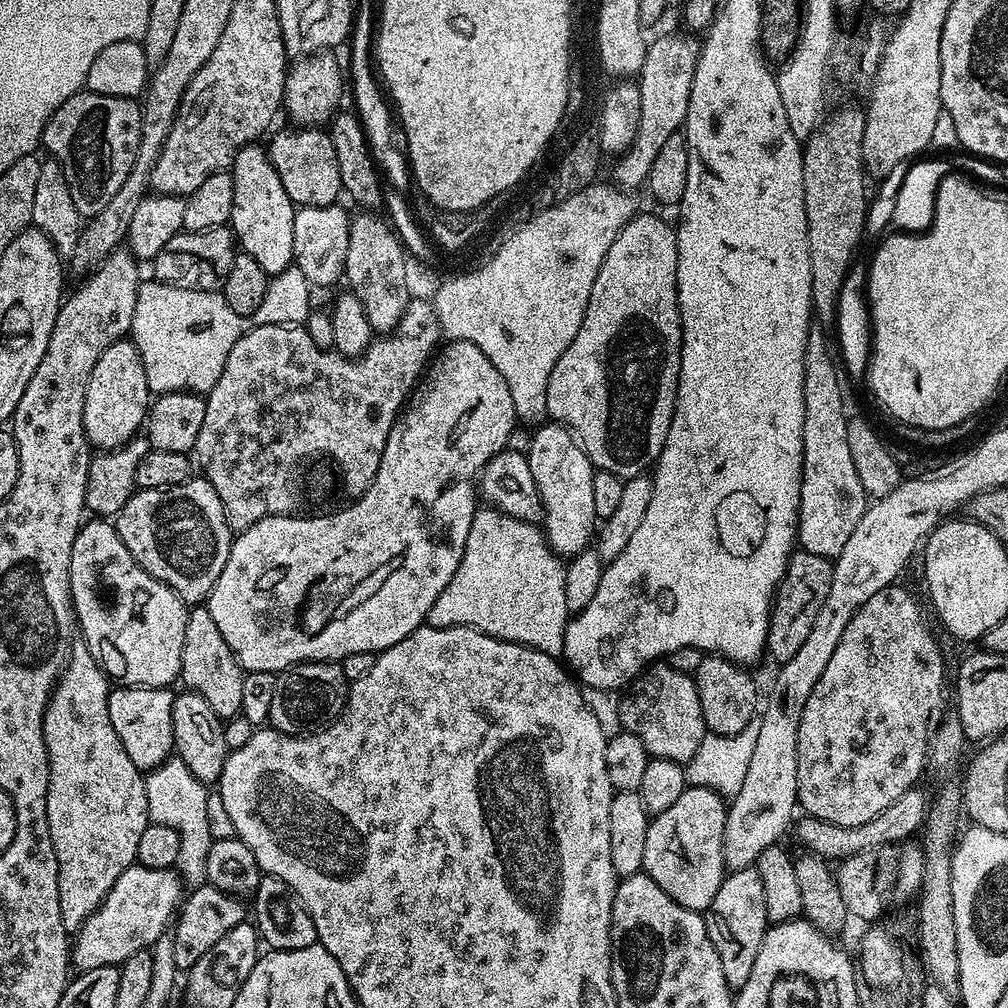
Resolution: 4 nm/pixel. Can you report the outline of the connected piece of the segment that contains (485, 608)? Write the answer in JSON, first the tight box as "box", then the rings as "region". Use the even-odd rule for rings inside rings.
{"box":[426,506,570,658],"region":[[[491,506],[481,507],[470,522],[466,546],[446,590],[430,606],[426,621],[429,628],[476,628],[499,640],[525,644],[557,658],[564,655],[564,628],[570,619],[565,601],[565,561],[548,545],[548,538],[537,525],[499,512]]]}

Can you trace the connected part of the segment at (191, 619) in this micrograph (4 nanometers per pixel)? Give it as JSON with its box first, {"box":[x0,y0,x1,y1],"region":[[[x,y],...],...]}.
{"box":[179,606,245,718],"region":[[[196,606],[189,611],[186,622],[186,638],[182,646],[182,666],[179,679],[184,680],[185,689],[202,694],[206,702],[210,702],[210,710],[221,718],[240,715],[242,706],[242,682],[245,669],[236,661],[236,655],[226,646],[226,638],[222,638],[222,630],[214,618],[210,618],[207,607]]]}

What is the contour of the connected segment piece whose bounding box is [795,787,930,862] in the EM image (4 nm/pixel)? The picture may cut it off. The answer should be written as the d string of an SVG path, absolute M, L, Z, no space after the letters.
M919 787L912 788L897 804L891 804L878 818L870 818L870 822L862 822L862 826L834 826L830 822L822 822L813 816L804 816L801 824L795 825L796 836L800 839L801 849L819 856L825 862L845 860L848 856L858 854L867 848L883 848L895 845L895 840L903 841L907 832L919 833L924 826L930 803L929 793L920 792Z

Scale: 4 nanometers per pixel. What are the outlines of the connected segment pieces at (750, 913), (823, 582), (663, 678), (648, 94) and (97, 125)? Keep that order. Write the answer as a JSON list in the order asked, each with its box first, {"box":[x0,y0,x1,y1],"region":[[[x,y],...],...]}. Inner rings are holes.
[{"box":[703,867,770,990],"region":[[[756,867],[729,871],[703,917],[710,942],[714,942],[714,950],[718,950],[718,962],[722,962],[722,975],[729,988],[739,990],[746,986],[746,978],[750,978],[754,958],[758,958],[758,946],[762,946],[762,938],[770,927],[762,895],[762,878]]]},{"box":[767,550,833,665],"region":[[[803,550],[793,551],[788,557],[788,565],[776,595],[772,598],[772,612],[768,615],[767,655],[776,659],[777,665],[782,665],[806,642],[810,630],[814,626],[814,618],[818,618],[818,610],[822,610],[822,602],[826,602],[826,594],[830,594],[833,561],[826,556],[810,554]]]},{"box":[618,662,706,764],"region":[[[667,662],[653,663],[623,689],[618,714],[621,729],[636,735],[649,757],[657,760],[687,764],[706,734],[695,679],[674,670]]]},{"box":[611,31,701,190],"region":[[[687,31],[672,32],[649,43],[645,50],[645,61],[638,75],[642,94],[642,114],[638,118],[638,134],[625,152],[615,157],[611,179],[625,190],[636,190],[650,174],[650,166],[671,136],[683,129],[684,119],[690,106],[690,86],[694,82],[694,70],[698,66],[701,41]]]},{"box":[42,90,142,218],"region":[[[87,90],[75,92],[70,98],[66,98],[66,102],[62,102],[62,106],[58,106],[58,110],[54,110],[54,114],[46,122],[44,127],[44,138],[42,141],[43,151],[48,151],[47,155],[53,160],[57,160],[62,166],[62,170],[66,174],[66,182],[70,186],[70,198],[74,198],[74,206],[78,206],[80,215],[85,218],[97,216],[99,212],[110,203],[110,198],[114,198],[114,194],[118,194],[118,190],[122,186],[122,182],[126,182],[126,178],[130,174],[130,170],[134,166],[134,158],[138,154],[138,142],[142,134],[142,108],[133,98],[114,98],[110,94],[94,94]]]}]

